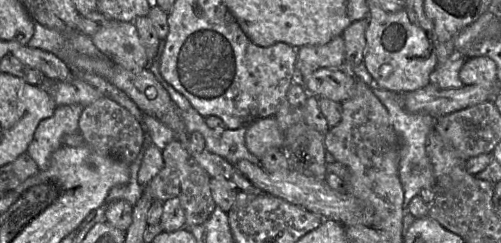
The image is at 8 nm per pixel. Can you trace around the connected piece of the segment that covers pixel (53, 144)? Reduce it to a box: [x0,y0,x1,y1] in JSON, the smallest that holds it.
[26,104,84,171]

